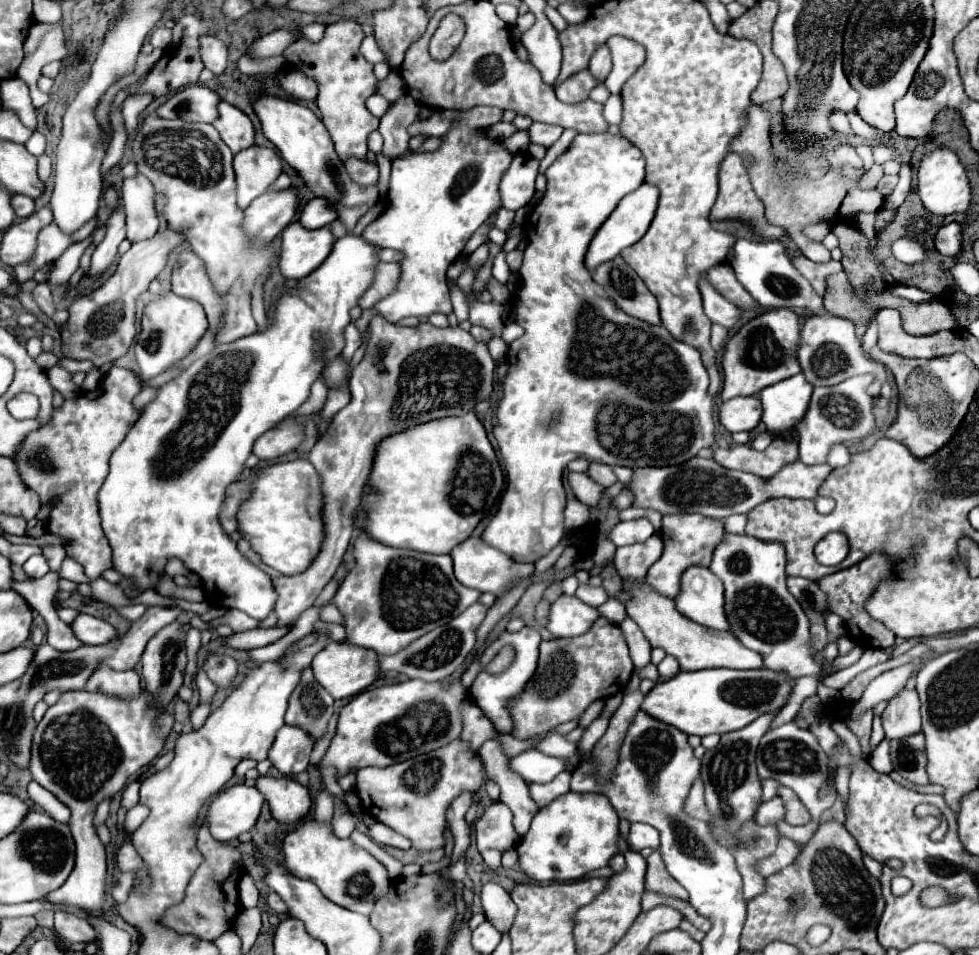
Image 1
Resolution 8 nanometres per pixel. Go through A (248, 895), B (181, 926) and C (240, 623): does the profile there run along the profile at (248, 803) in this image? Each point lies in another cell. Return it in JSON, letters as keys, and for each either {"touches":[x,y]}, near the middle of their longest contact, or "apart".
{"A":"apart","B":{"touches":[212,836]},"C":"apart"}

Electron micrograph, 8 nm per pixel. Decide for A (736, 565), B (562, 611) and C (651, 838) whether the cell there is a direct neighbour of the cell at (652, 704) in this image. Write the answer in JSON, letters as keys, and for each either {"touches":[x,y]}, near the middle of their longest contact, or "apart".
{"A":{"touches":[780,670]},"B":"apart","C":"apart"}

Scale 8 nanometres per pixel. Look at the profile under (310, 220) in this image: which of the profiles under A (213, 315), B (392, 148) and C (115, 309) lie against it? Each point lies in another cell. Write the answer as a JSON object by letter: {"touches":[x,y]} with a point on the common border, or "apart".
{"A":"apart","B":"apart","C":"apart"}

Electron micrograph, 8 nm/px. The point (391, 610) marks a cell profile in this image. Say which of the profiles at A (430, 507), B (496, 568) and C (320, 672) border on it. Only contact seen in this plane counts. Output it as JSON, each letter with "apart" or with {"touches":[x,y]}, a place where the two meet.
{"A":{"touches":[402,547]},"B":{"touches":[459,581]},"C":{"touches":[362,647]}}

